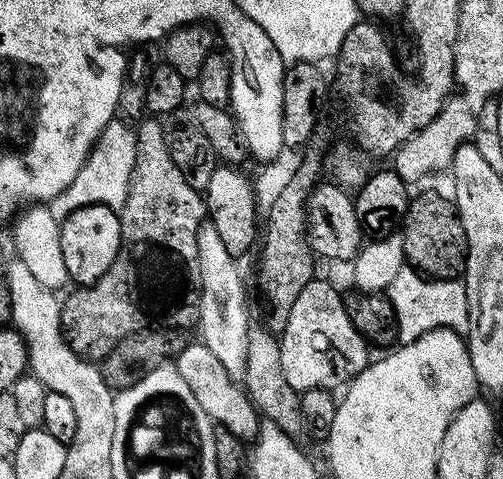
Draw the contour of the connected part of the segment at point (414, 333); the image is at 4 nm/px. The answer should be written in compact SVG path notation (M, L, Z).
M406 265L387 289L389 303L397 314L397 337L401 343L414 343L423 333L449 327L458 333L468 332L469 306L467 289L460 278L431 279Z

